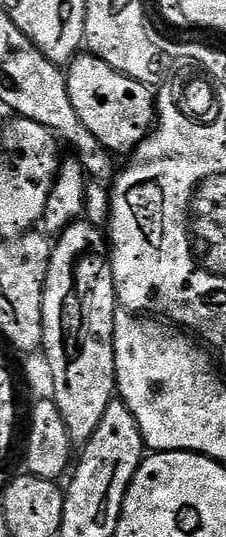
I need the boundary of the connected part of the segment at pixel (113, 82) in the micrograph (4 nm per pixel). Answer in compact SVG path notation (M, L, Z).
M92 53L73 57L66 74L70 102L75 112L108 152L128 154L147 137L157 117L156 96L150 86L118 72Z

